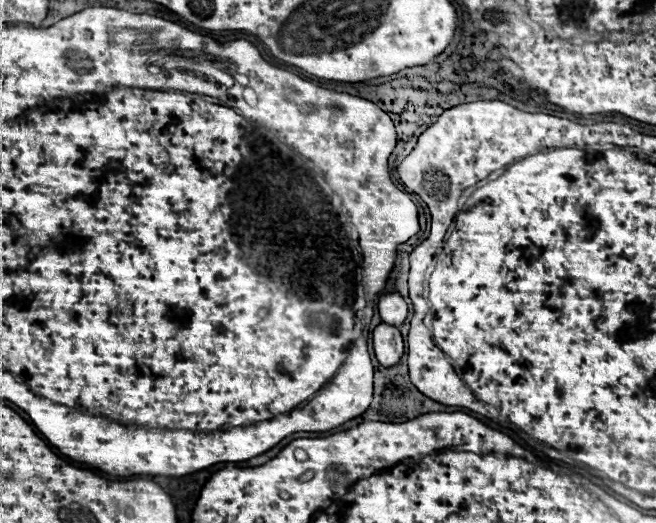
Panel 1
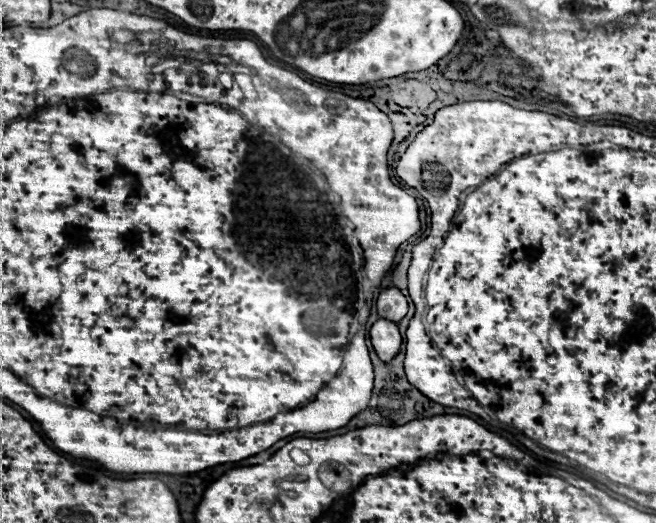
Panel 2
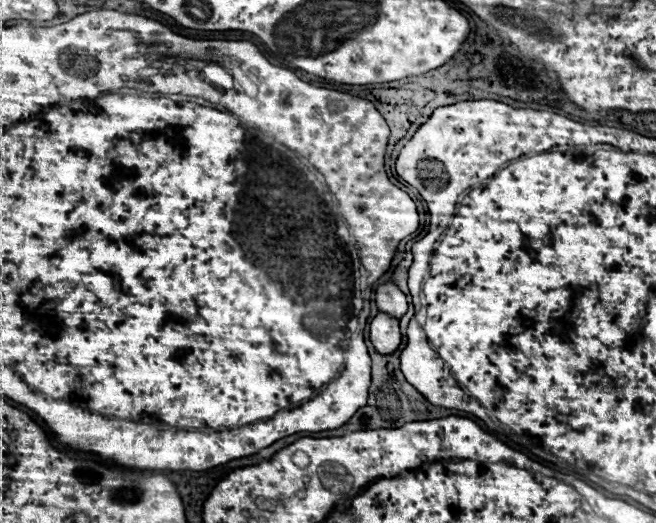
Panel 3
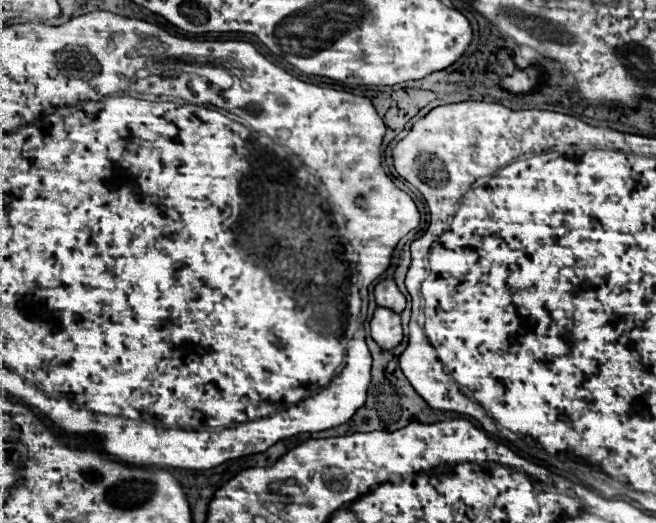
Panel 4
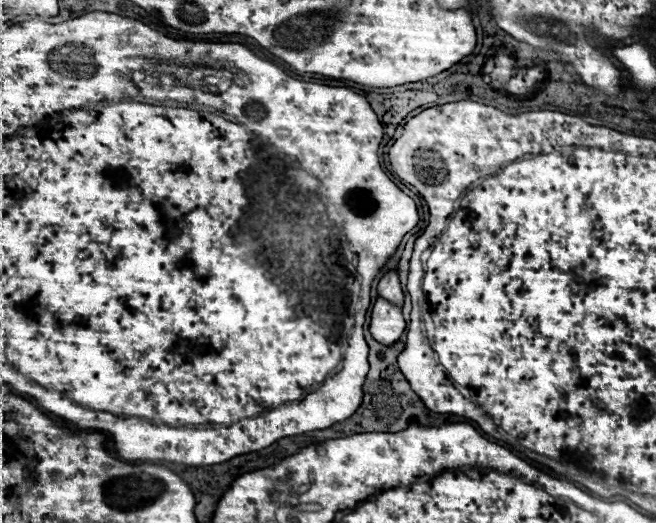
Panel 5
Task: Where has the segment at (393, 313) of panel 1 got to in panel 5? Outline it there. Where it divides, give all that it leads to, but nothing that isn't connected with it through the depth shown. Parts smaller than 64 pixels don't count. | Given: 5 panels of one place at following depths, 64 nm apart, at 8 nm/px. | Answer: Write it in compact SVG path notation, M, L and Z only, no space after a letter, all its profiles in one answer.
M392 270L388 274L384 274L378 282L378 298L384 298L388 302L392 302L394 306L402 308L404 304L404 294L400 288L400 280L398 280L398 272Z

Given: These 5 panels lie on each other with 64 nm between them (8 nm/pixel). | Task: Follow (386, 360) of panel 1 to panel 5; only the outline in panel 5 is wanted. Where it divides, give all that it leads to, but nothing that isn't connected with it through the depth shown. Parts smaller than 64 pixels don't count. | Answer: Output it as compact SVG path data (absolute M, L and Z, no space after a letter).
M378 298L370 316L370 332L374 340L378 340L384 346L392 346L400 340L404 328L406 328L406 322L404 322L402 310Z

